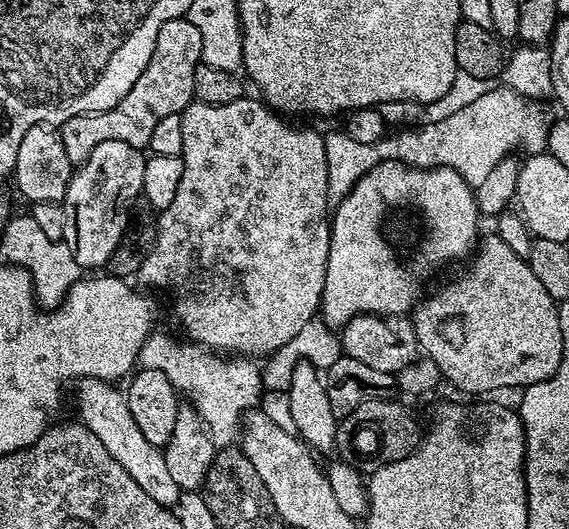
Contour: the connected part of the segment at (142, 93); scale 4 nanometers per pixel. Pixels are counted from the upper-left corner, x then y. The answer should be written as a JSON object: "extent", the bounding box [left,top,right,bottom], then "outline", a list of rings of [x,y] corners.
{"extent":[60,16,203,164],"outline":[[[186,16],[171,18],[158,30],[154,52],[150,63],[134,80],[134,88],[122,96],[114,108],[103,114],[79,114],[65,122],[60,130],[60,138],[66,144],[66,154],[74,164],[85,162],[90,152],[102,140],[122,140],[137,148],[147,147],[158,120],[165,116],[181,115],[194,100],[196,94],[196,69],[200,65],[203,50],[202,34]]]}

